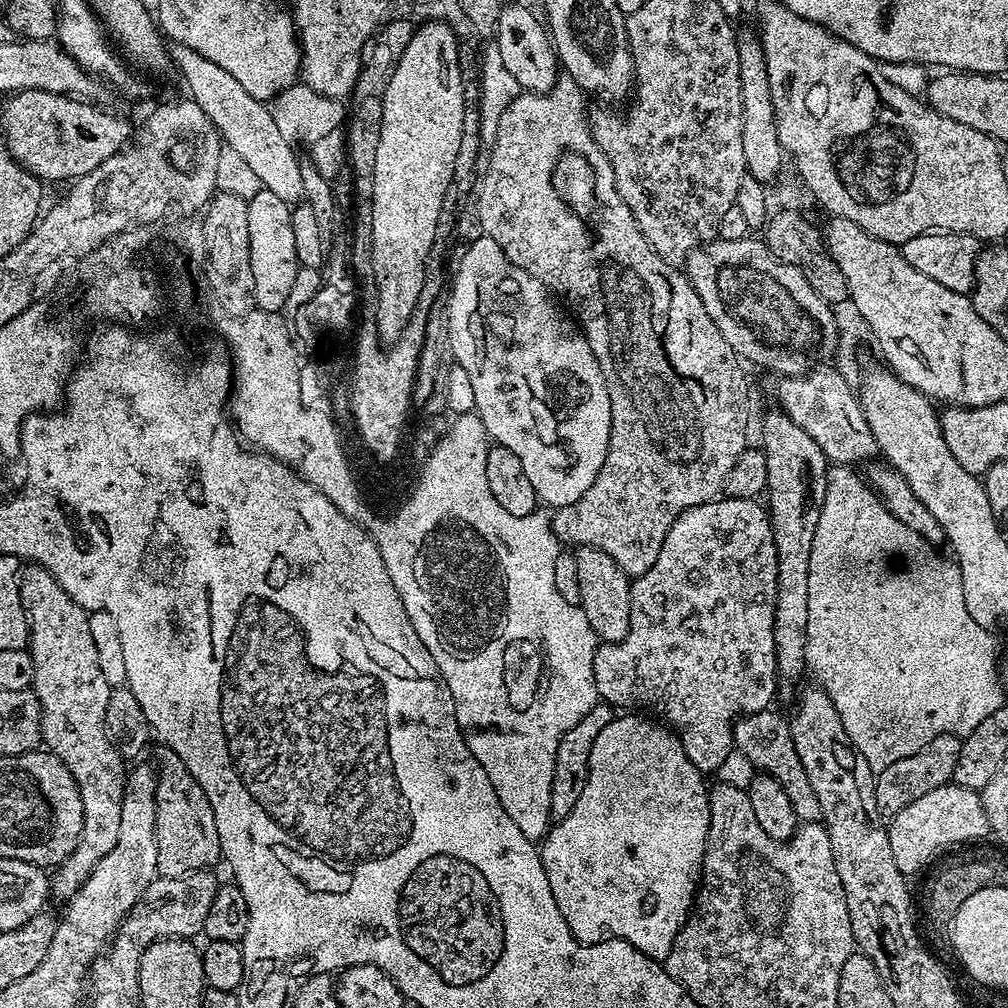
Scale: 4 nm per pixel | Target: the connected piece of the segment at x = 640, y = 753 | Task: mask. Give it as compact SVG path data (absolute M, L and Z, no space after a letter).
M624 714L612 720L610 726L606 726L606 730L602 730L598 738L594 738L594 750L590 750L586 790L582 790L582 798L578 798L574 810L570 810L566 818L555 821L549 827L540 848L540 861L546 870L546 878L550 878L550 894L554 894L554 902L558 902L558 910L562 918L566 918L566 926L570 926L576 941L580 944L602 944L605 940L624 940L651 960L662 962L670 954L674 938L680 933L680 927L686 923L688 913L694 907L700 873L704 870L706 838L710 830L710 788L709 785L704 785L705 777L693 766L686 750L667 727L648 718L635 720L632 716L635 715Z

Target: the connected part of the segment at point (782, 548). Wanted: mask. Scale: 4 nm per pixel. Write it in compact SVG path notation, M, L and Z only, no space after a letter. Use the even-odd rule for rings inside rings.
M779 410L768 412L764 416L764 444L762 451L766 458L766 511L772 521L774 546L778 558L778 578L776 579L776 605L774 606L774 646L776 647L776 679L781 697L788 696L801 683L804 672L806 676L806 626L810 618L810 546L814 546L814 530L818 526L820 511L826 498L828 470L830 461L827 454L798 426L793 420Z

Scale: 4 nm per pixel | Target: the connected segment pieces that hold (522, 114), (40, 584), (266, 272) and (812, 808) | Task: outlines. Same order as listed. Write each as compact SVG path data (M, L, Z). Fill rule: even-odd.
M560 74L557 75L556 85L550 91L524 92L510 104L506 114L502 114L502 122L498 124L498 138L490 150L489 156L492 157L488 160L488 169L485 172L483 169L482 179L478 184L478 195L475 197L475 200L477 199L476 216L480 219L479 231L494 242L498 242L498 246L504 251L506 258L510 258L510 262L514 262L514 266L518 266L522 270L526 270L526 274L538 278L538 282L542 282L549 293L555 294L557 297L564 296L563 303L567 305L570 312L570 307L572 307L571 315L578 321L580 331L588 339L590 350L596 355L596 361L602 370L602 378L606 382L606 394L610 398L612 417L610 418L610 438L608 439L606 458L602 462L594 482L590 482L586 494L582 494L582 498L578 498L578 502L566 505L565 508L559 509L555 513L556 516L551 517L552 532L561 545L597 548L610 554L610 558L614 558L614 562L618 562L618 566L627 576L635 578L646 574L646 570L650 570L650 566L654 566L654 562L662 550L662 542L677 516L683 514L688 508L699 504L708 504L721 495L724 480L730 474L730 470L740 461L740 455L744 449L749 447L748 380L744 377L745 365L742 363L741 357L737 356L736 351L730 346L730 342L726 342L726 338L722 338L722 330L718 330L718 326L714 326L713 321L710 321L708 330L690 332L690 336L686 336L688 342L684 340L684 352L688 348L686 354L690 354L690 356L684 356L688 360L688 374L680 372L672 364L672 360L666 352L666 344L664 344L668 294L672 290L670 278L666 276L666 272L658 270L658 266L660 266L658 262L662 262L663 258L652 249L650 242L646 242L642 230L638 230L638 222L634 222L634 214L630 214L630 206L626 206L626 202L622 202L622 194L618 194L614 182L614 170L610 166L606 154L596 145L596 139L592 137L590 120L586 112L584 116L584 99L586 99L585 93L576 85L574 78L567 74Z
M28 566L21 571L20 577L20 597L22 598L22 606L24 613L28 619L28 647L26 651L32 655L32 662L34 664L34 678L32 679L31 692L36 695L36 700L40 704L40 739L43 747L47 751L52 752L65 764L70 770L70 774L74 778L74 782L80 791L82 798L82 814L84 815L84 825L82 826L82 834L78 838L78 842L74 846L74 850L64 859L60 864L55 865L54 871L50 876L50 892L53 897L55 895L61 902L67 902L72 899L72 895L76 893L84 884L84 879L91 874L94 866L98 866L98 862L106 854L110 854L110 850L115 846L118 838L118 822L120 821L120 814L122 812L122 798L124 797L124 785L126 783L126 767L124 768L124 760L120 757L122 755L121 749L116 749L112 745L112 740L108 737L109 721L107 708L111 702L113 689L106 682L106 678L102 674L102 670L98 666L98 650L94 646L94 638L90 635L89 611L78 602L74 602L74 598L70 594L66 594L66 590L62 590L62 586L49 574L44 568L39 566Z
M270 190L261 192L248 201L250 218L250 267L254 269L255 307L261 312L283 313L288 308L290 290L300 269L298 250L294 250L292 208Z
M773 710L755 712L749 716L742 716L732 728L732 743L735 751L746 754L750 762L763 775L773 776L780 782L786 794L790 797L790 806L794 806L797 821L804 824L815 824L820 820L822 805L818 802L810 778L806 778L806 766L802 766L802 758L798 758L798 750L794 750L792 729L789 721L784 720Z

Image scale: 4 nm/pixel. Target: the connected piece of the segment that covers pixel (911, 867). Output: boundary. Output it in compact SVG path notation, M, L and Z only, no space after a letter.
M951 782L938 786L938 790L930 790L930 794L922 794L922 798L910 802L906 810L898 810L898 814L891 817L887 830L894 863L906 878L912 878L924 867L925 871L941 852L961 844L983 841L990 832L980 792Z

